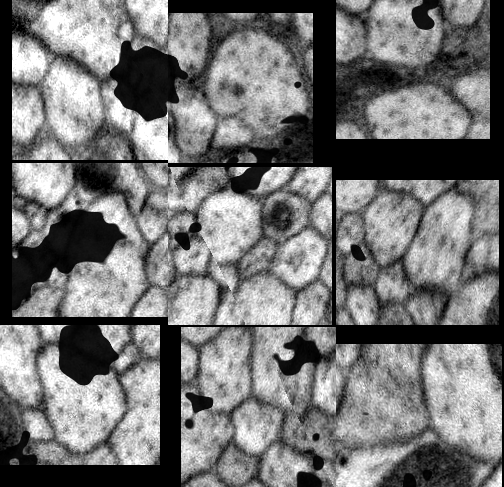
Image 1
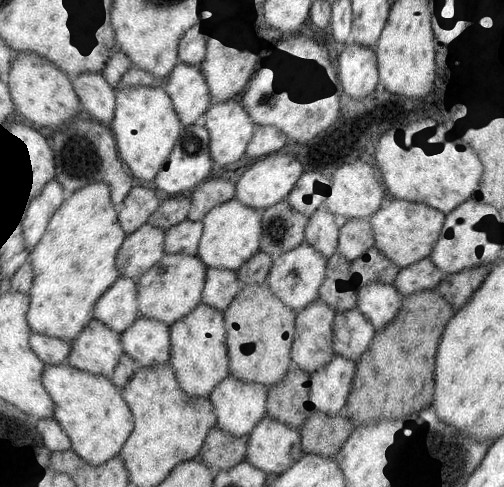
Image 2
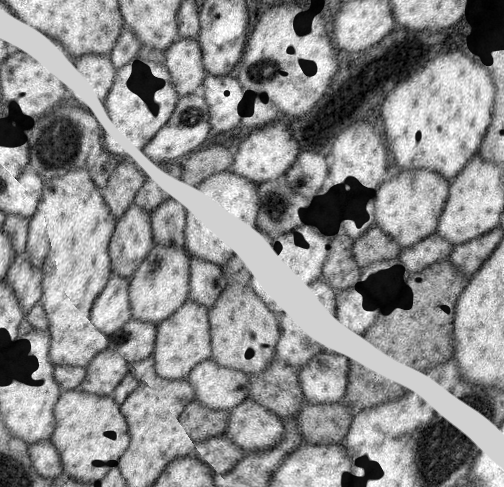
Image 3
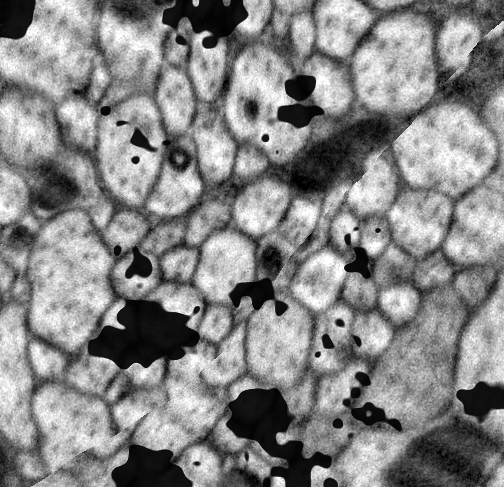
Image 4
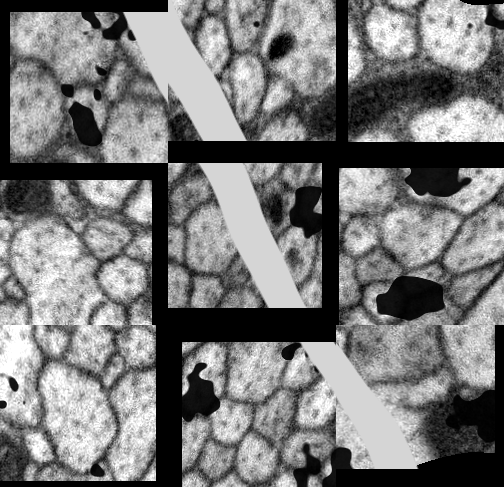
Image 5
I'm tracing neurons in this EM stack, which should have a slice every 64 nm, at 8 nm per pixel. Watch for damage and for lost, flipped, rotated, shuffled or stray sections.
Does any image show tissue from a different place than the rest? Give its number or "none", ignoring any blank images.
none

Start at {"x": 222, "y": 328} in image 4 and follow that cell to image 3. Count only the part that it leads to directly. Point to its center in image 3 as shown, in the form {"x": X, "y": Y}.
{"x": 206, "y": 281}

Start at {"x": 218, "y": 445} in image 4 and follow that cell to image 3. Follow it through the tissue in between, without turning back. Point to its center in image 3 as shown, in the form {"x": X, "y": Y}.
{"x": 200, "y": 424}

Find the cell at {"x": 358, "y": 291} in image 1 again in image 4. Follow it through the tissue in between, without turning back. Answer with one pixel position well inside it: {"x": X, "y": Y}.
{"x": 399, "y": 303}

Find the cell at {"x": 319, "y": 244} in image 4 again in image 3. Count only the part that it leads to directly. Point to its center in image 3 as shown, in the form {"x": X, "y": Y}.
{"x": 282, "y": 210}

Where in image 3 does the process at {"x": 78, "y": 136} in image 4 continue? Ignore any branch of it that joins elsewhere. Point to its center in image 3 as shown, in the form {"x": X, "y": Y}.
{"x": 95, "y": 73}

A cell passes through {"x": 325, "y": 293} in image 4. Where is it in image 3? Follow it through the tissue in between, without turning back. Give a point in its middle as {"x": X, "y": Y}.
{"x": 297, "y": 255}

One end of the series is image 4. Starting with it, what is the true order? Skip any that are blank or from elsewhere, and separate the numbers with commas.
4, 1, 2, 5, 3

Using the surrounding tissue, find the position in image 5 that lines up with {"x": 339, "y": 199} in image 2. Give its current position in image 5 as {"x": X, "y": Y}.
{"x": 343, "y": 199}

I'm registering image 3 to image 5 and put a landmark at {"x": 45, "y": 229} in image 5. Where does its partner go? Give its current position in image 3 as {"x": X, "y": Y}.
{"x": 72, "y": 190}

